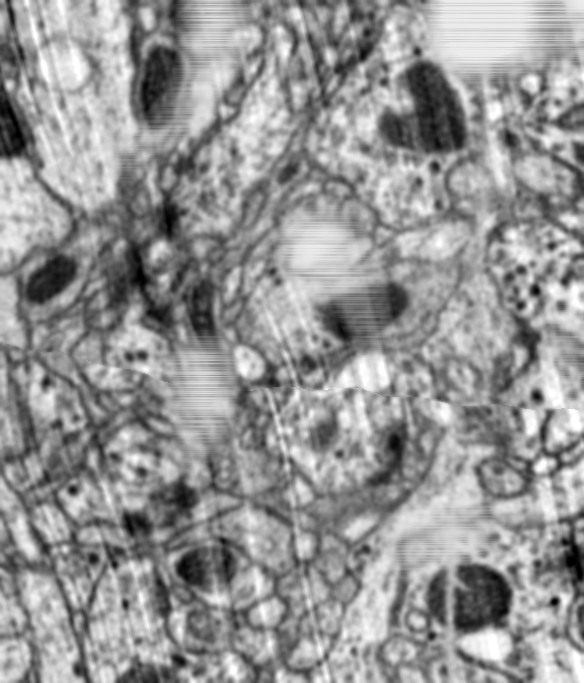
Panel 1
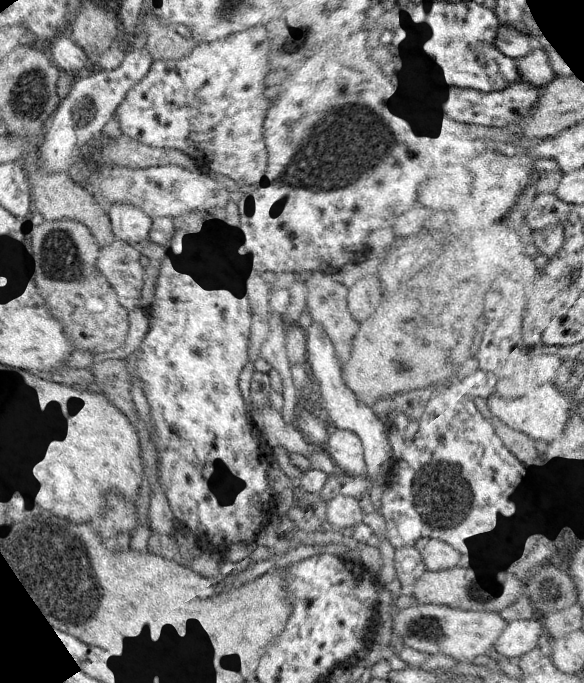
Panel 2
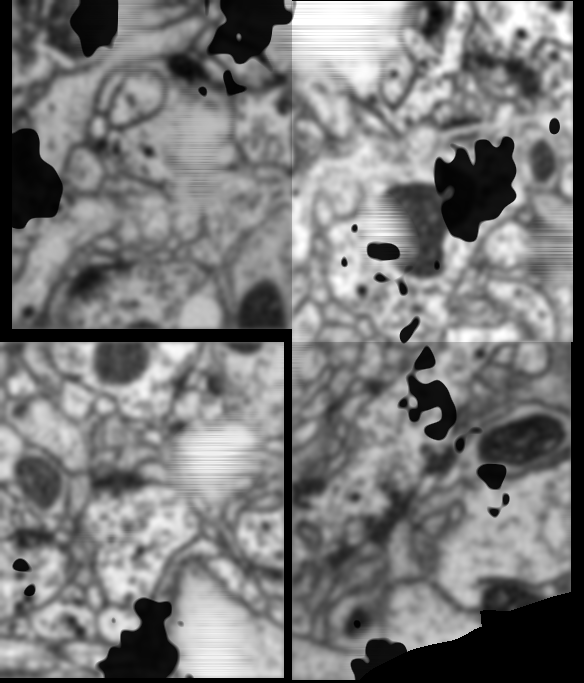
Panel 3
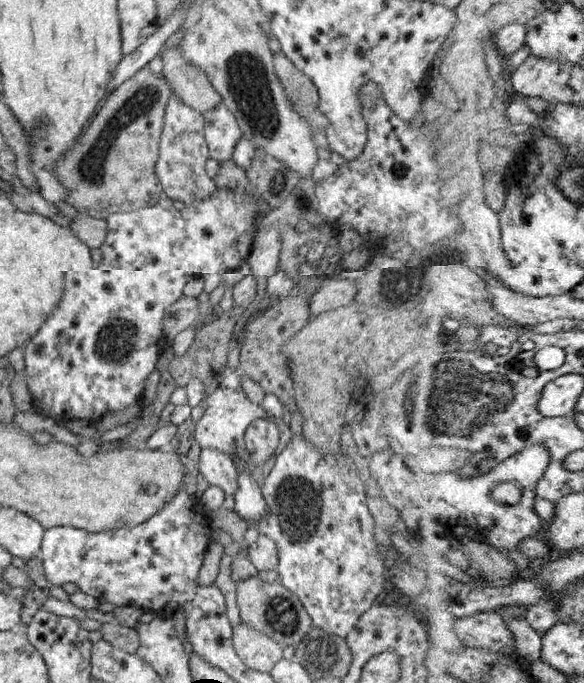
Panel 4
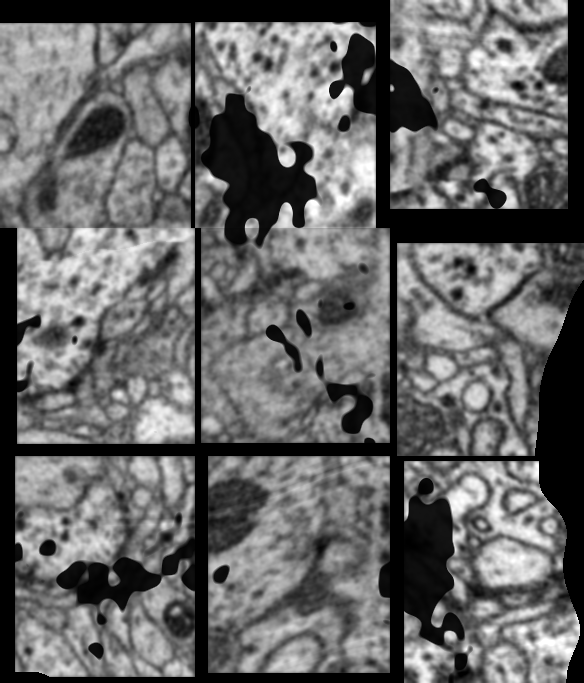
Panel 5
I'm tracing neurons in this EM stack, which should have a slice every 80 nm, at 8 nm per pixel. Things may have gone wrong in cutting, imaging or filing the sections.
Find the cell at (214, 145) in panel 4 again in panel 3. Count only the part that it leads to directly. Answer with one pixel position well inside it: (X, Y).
(531, 358)

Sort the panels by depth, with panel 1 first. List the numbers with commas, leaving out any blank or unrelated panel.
1, 3, 2, 5, 4

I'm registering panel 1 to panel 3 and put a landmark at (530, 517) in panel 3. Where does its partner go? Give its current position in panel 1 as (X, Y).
(83, 92)

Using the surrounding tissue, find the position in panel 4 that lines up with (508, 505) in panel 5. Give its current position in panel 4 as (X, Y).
(576, 461)

